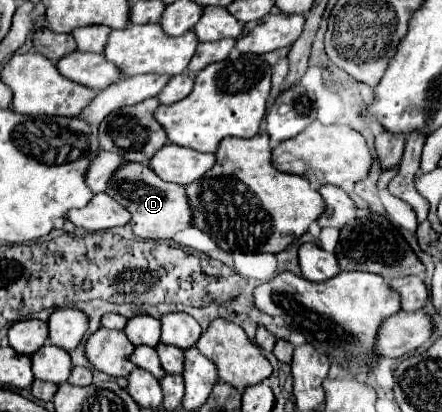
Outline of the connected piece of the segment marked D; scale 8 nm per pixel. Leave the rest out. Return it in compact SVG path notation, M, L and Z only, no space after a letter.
M124 162L110 178L106 194L110 194L120 206L124 206L132 218L130 228L140 238L166 240L176 232L190 226L190 206L186 206L186 192L178 184L162 182L146 164Z

